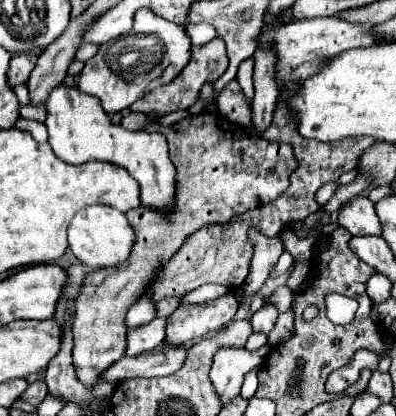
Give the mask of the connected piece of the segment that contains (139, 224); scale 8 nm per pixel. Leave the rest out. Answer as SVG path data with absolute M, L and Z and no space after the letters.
M215 113L185 117L173 125L147 125L145 131L157 131L167 137L169 159L175 165L177 195L169 211L153 211L145 205L127 211L127 219L135 231L133 251L129 259L117 267L103 267L83 279L77 297L73 321L73 365L77 379L85 385L101 383L99 375L125 355L125 315L147 291L159 269L179 251L181 243L201 227L223 225L231 217L249 209L257 209L275 201L287 187L289 175L297 167L291 145L271 143L251 137L243 127L229 123Z

